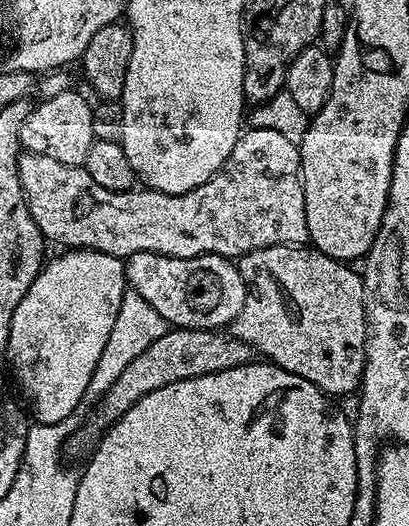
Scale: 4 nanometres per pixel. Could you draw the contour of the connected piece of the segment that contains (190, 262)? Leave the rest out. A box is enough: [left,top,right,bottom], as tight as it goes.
[125,252,247,330]

